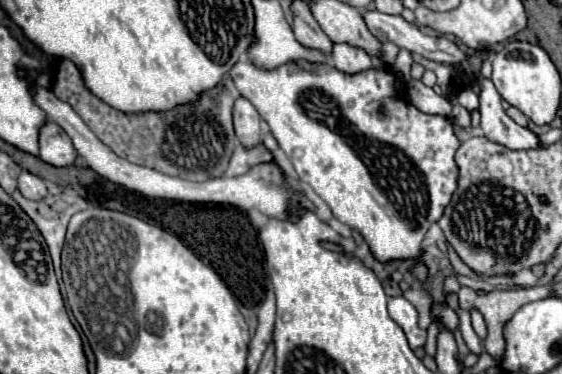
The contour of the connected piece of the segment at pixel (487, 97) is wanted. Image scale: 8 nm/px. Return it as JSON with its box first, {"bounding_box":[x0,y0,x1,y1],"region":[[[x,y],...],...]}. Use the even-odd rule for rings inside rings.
{"bounding_box":[480,81,542,149],"region":[[[480,81],[480,87],[480,125],[484,135],[490,141],[496,141],[510,149],[542,149],[540,137],[532,129],[518,125],[506,115],[492,81]]]}

